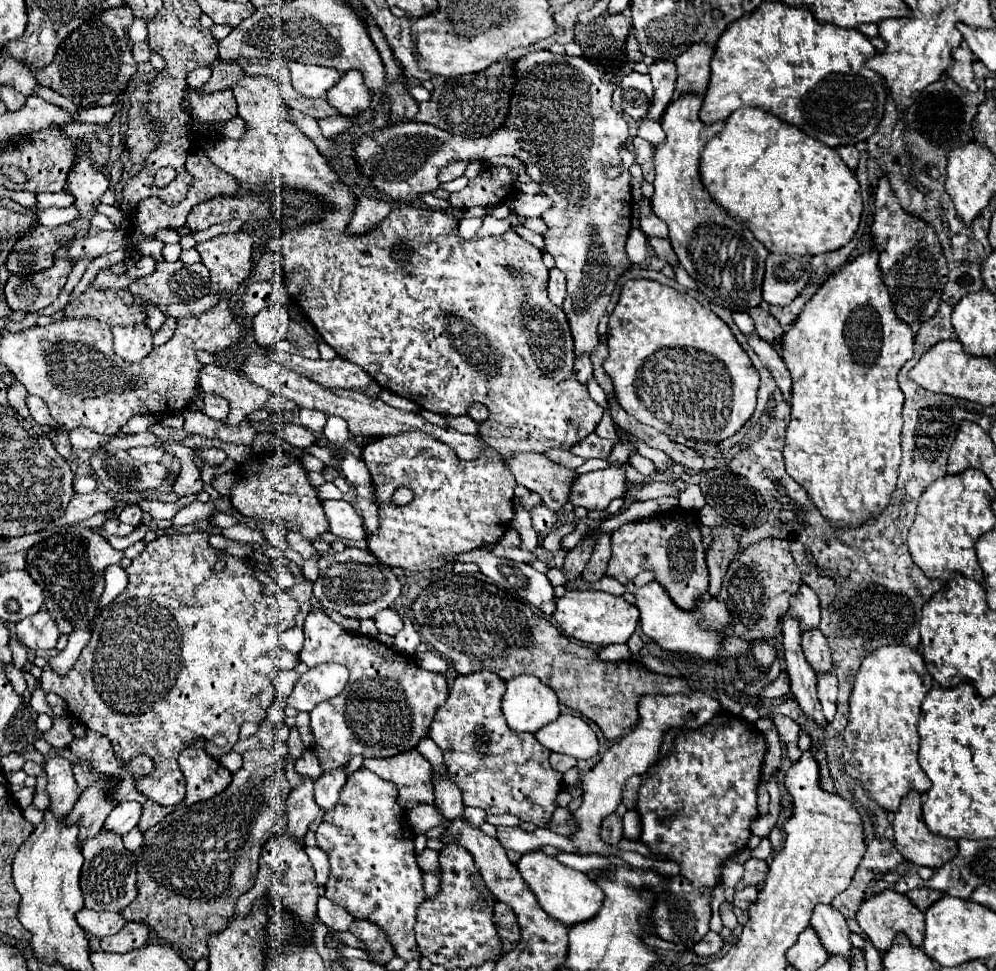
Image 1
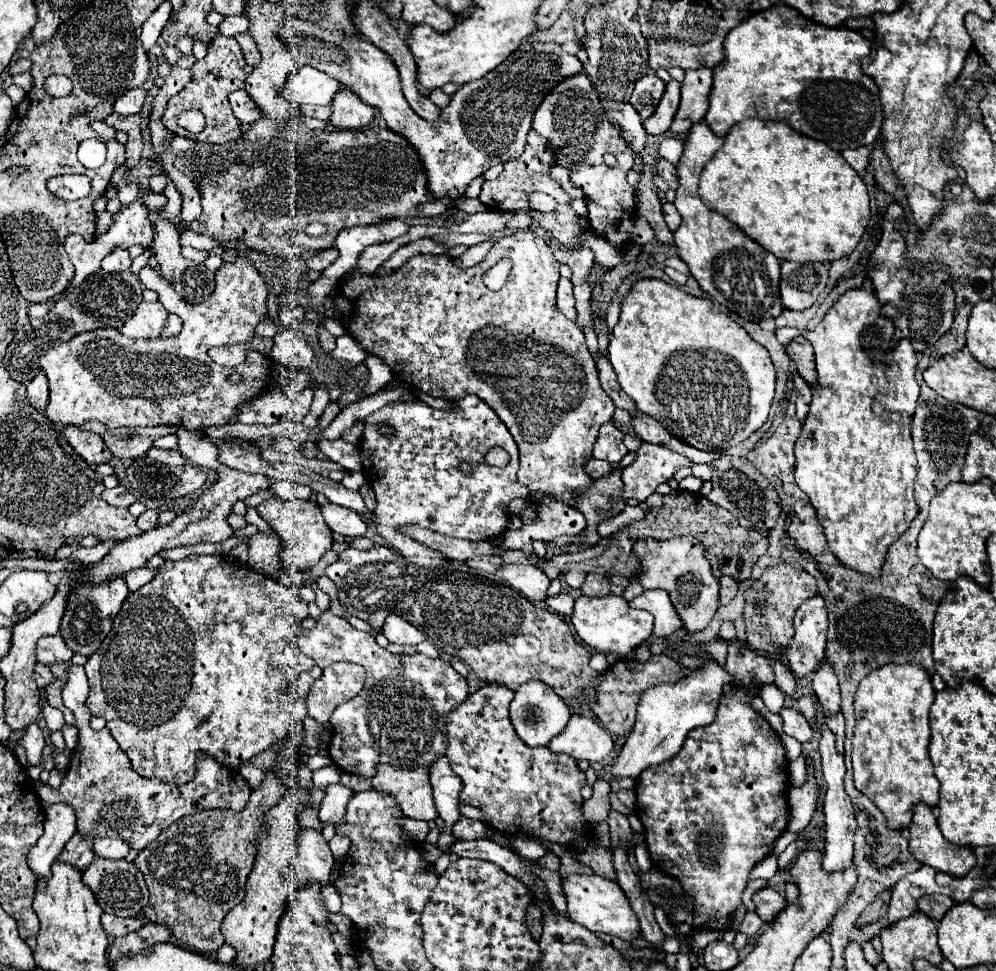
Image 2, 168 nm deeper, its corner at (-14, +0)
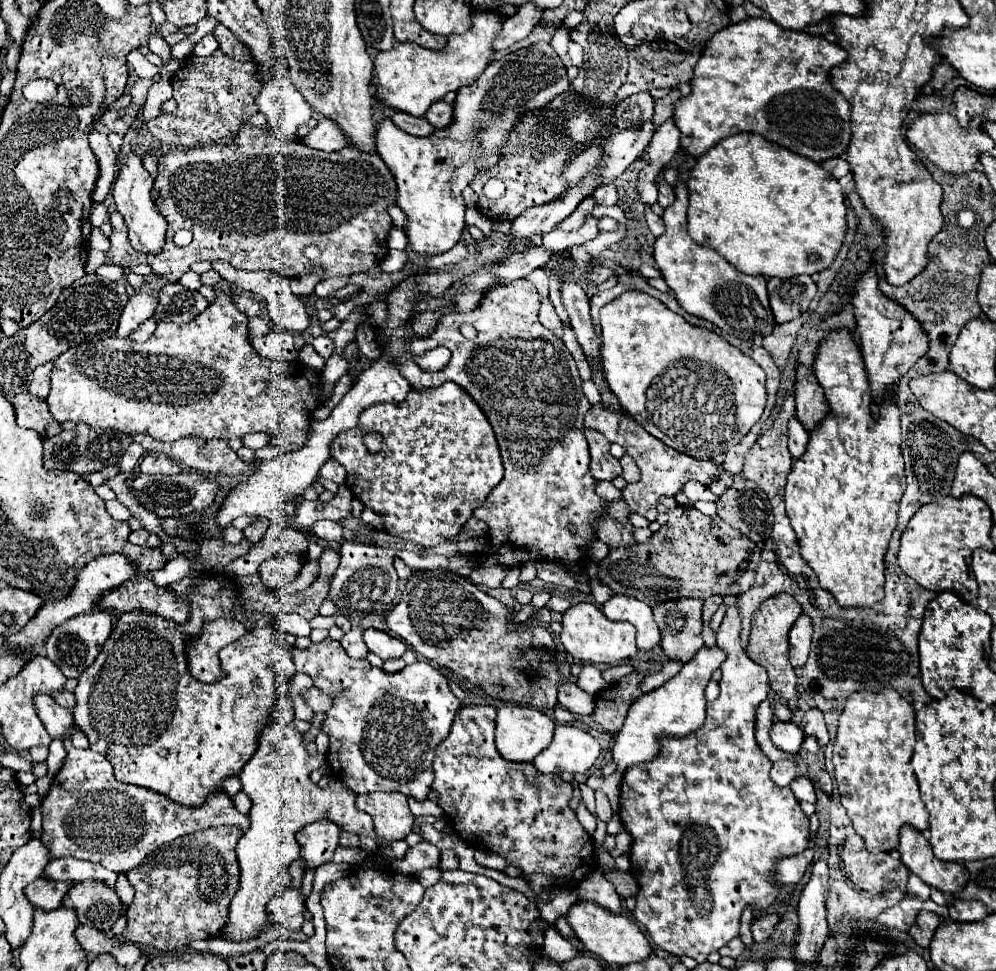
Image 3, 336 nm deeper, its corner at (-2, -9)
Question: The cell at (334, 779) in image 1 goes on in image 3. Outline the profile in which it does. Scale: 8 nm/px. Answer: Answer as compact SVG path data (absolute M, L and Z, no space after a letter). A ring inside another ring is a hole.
M316 820L300 834L296 834L296 840L300 842L300 860L304 870L314 870L322 864L328 864L332 860L334 850L338 848L338 836L340 828L330 820Z

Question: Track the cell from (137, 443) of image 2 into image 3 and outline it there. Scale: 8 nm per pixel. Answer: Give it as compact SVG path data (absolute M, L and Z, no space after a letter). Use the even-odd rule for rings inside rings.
M78 422L72 430L62 430L60 434L48 438L44 442L42 458L44 458L46 470L70 470L80 476L86 476L86 474L102 470L104 466L116 464L128 446L130 446L130 438L122 432L102 430L102 428Z

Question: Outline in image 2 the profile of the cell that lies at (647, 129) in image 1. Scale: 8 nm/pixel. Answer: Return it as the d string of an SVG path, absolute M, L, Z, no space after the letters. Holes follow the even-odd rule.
M670 135L660 143L660 157L668 159L672 165L676 165L682 155L682 149L684 149L684 141L680 137Z

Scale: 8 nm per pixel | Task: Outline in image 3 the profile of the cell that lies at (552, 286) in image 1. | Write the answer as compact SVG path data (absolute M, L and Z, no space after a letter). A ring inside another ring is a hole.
M550 300L542 302L542 308L540 308L540 322L542 322L552 334L556 334L558 338L562 336L562 322L560 322L560 318L558 318L558 314L556 314L556 310L554 310L554 306L552 306Z

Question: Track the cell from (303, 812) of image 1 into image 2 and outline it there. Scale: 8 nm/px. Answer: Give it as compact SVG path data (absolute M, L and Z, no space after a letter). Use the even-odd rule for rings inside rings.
M302 829L298 839L298 855L292 865L298 877L298 887L306 885L308 881L320 881L322 885L328 883L334 857L320 829Z

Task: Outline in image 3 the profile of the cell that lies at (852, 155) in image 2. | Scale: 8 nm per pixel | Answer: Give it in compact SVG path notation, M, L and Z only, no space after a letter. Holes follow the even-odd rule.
M830 158L828 162L822 162L822 168L826 168L834 178L842 178L842 176L846 176L850 172L848 162L842 160L842 158Z

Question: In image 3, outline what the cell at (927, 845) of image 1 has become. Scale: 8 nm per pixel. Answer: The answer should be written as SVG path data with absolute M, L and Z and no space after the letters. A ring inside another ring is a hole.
M904 826L900 830L898 852L902 856L902 864L912 874L940 892L956 894L968 882L968 870L958 862L938 860L924 834L912 826Z

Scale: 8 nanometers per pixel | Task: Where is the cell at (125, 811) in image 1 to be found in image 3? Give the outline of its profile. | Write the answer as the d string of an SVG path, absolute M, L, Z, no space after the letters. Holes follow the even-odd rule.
M56 858L50 860L42 872L44 878L48 880L60 880L60 882L84 882L84 880L94 880L100 884L106 884L108 888L114 888L118 874L106 870L100 864L92 864L86 860L76 860L76 858Z

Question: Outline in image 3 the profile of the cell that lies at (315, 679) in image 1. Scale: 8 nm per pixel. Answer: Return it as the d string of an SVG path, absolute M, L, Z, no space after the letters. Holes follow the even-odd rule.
M316 688L304 690L302 698L314 712L328 712L332 708L332 698L326 698L326 694L322 690L316 690Z

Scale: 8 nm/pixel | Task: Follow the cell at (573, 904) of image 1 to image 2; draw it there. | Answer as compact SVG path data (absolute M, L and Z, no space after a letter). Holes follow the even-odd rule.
M568 875L562 879L562 891L568 903L568 915L572 921L588 927L592 933L608 933L618 935L626 941L632 941L638 937L638 917L632 911L624 891L616 881L608 881L600 875Z

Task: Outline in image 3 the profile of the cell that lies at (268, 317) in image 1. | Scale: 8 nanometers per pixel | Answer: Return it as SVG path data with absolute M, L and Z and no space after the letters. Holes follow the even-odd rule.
M220 260L212 262L212 268L220 274L222 280L226 280L230 284L236 284L242 290L251 291L264 298L266 304L268 304L270 320L280 328L286 328L286 330L302 334L310 326L310 312L300 302L300 298L292 294L288 278L282 278L280 274L272 274L272 272L262 272L262 270L256 270L256 272L238 272L238 270L234 270L232 266L228 266L226 262L220 262Z

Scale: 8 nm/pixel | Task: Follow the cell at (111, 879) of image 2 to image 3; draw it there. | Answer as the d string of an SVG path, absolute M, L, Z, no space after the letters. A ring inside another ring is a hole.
M92 882L72 886L66 892L62 906L76 910L80 924L92 926L104 934L114 926L122 912L122 902L116 892L104 890L104 886L92 886Z

